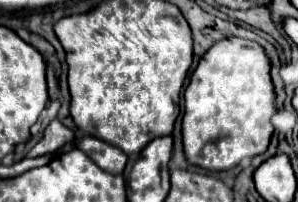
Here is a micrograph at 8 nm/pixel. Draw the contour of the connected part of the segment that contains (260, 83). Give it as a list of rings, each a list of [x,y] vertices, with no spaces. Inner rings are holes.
[[[229,37],[215,43],[199,61],[197,69],[193,71],[189,85],[185,87],[185,113],[181,121],[183,133],[183,151],[191,165],[203,167],[207,171],[227,171],[237,167],[245,157],[255,157],[265,153],[269,147],[269,139],[273,133],[271,115],[275,113],[273,107],[273,83],[269,77],[269,59],[263,49],[247,39]]]

